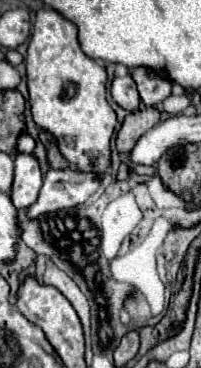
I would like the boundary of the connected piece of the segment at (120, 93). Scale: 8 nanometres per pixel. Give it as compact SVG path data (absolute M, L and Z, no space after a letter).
M130 76L124 78L114 78L112 82L112 100L122 106L128 112L138 110L140 106L140 98L138 98L138 90L134 90L134 80Z

